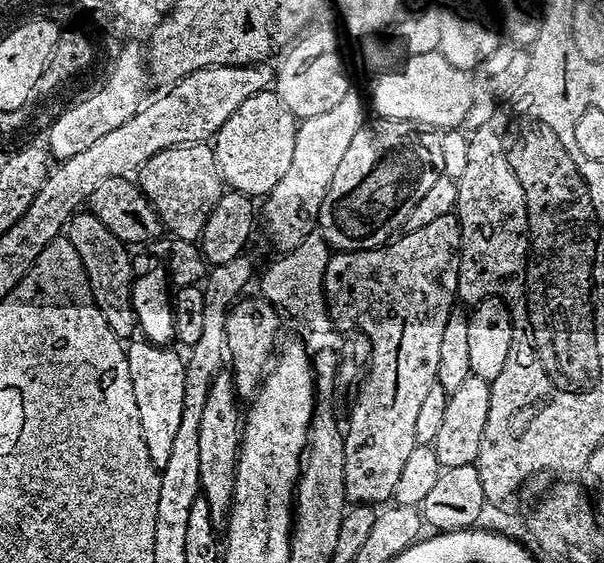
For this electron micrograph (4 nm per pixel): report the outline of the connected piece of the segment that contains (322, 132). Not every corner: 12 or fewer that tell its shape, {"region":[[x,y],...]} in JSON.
{"region":[[357,88],[302,119],[286,175],[264,197],[282,253],[316,231],[331,179],[365,124]]}

